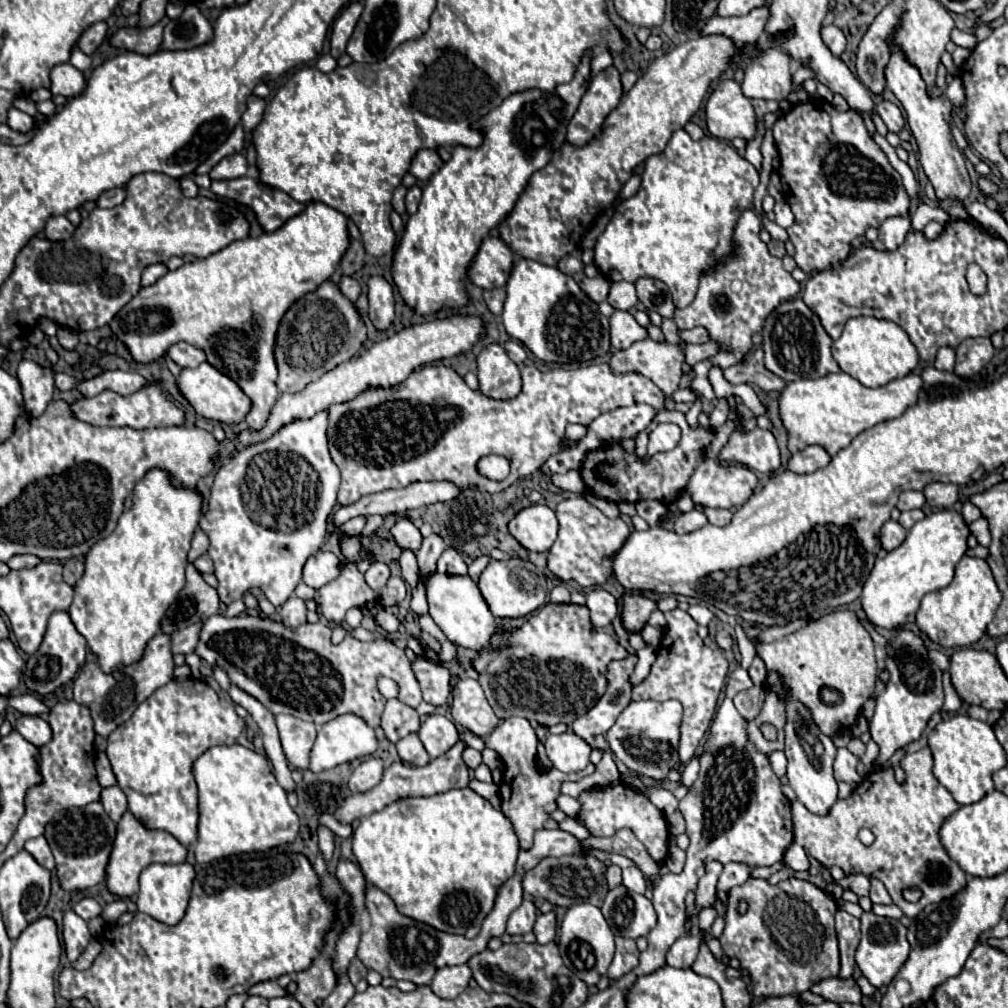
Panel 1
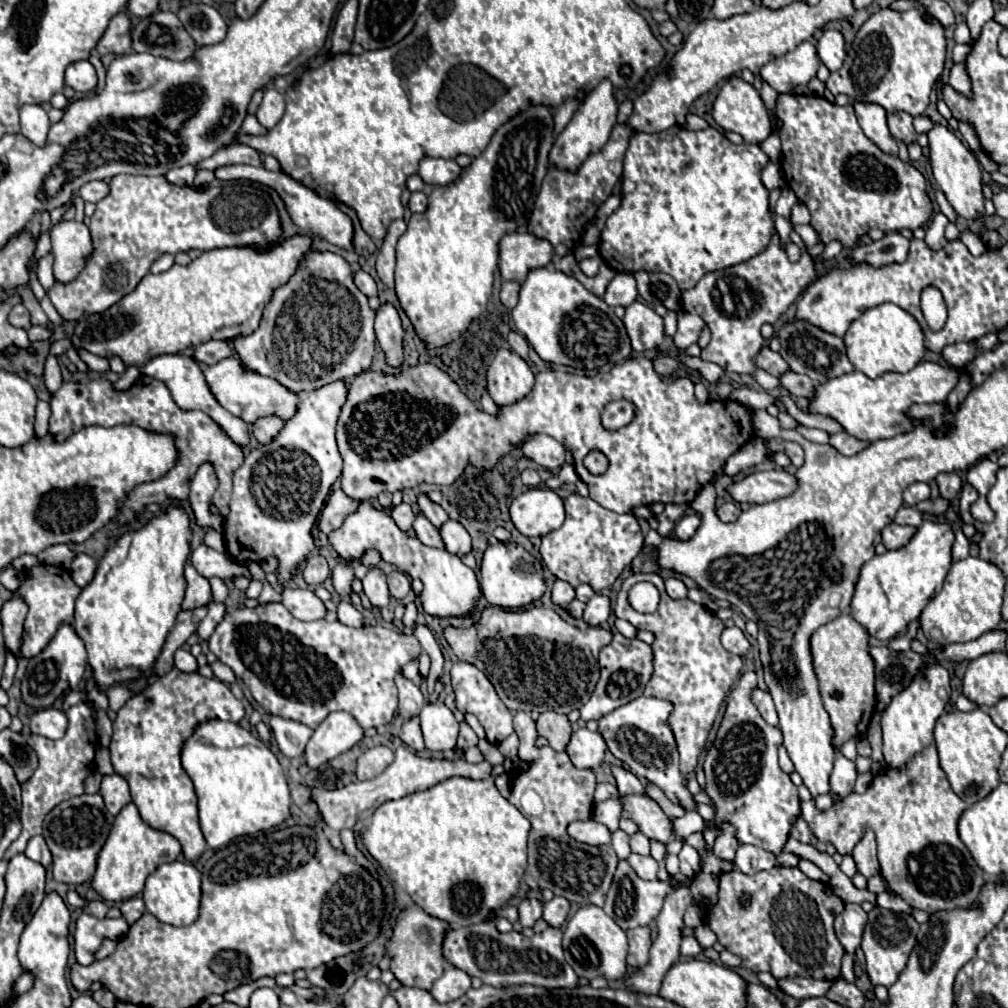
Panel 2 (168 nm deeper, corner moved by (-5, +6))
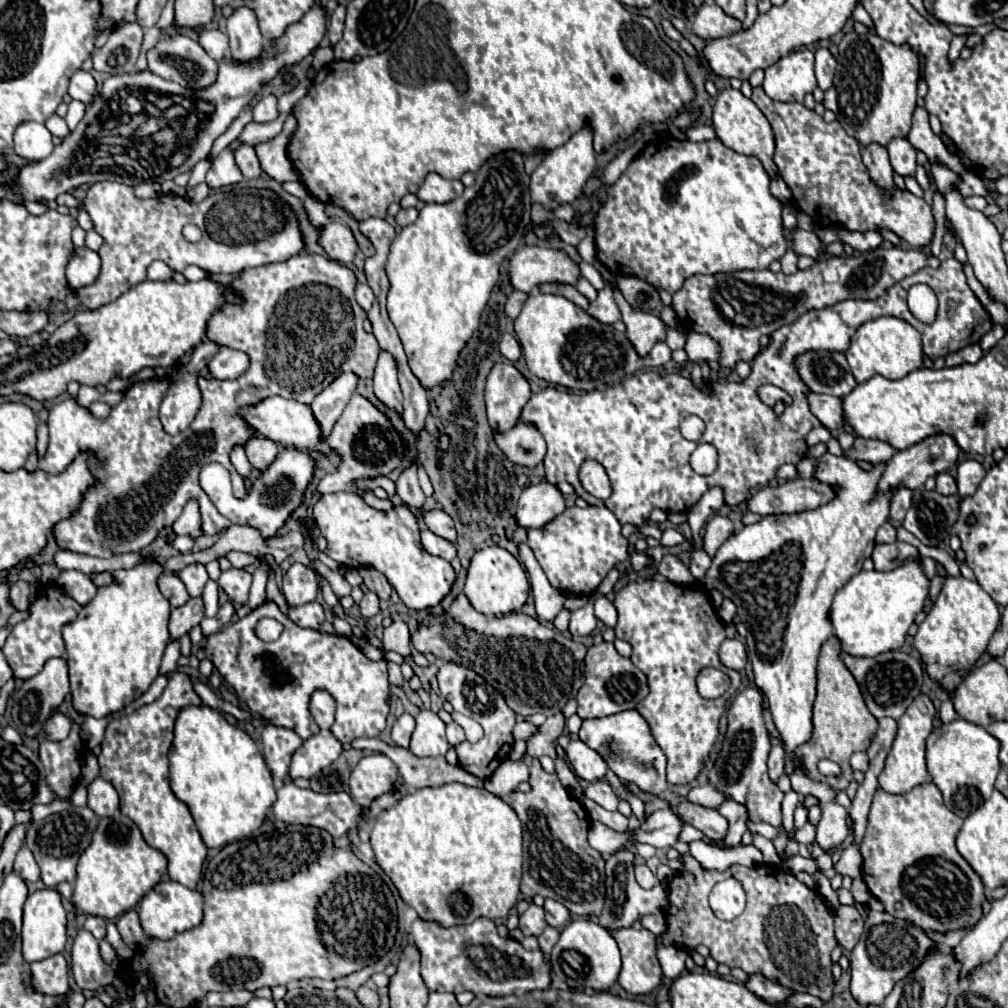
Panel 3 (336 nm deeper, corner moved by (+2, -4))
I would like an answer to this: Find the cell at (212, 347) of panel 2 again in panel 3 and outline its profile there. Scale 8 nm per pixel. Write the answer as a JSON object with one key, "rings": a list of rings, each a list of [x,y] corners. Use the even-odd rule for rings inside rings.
{"rings":[[[223,346],[219,354],[209,362],[209,372],[219,380],[235,380],[249,370],[249,356],[241,350]]]}

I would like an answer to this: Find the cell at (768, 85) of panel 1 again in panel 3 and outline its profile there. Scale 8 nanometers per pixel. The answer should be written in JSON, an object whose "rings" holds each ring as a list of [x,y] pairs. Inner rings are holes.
{"rings":[[[807,48],[787,54],[765,70],[763,90],[779,102],[803,102],[803,96],[817,86],[813,64],[815,56]]]}

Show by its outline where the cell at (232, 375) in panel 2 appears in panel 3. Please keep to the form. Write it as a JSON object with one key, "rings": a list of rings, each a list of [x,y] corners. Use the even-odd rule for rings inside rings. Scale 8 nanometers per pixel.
{"rings":[[[271,396],[271,398],[265,398],[251,408],[245,408],[243,418],[247,420],[247,424],[253,430],[257,430],[257,434],[263,434],[265,438],[271,438],[273,442],[277,442],[281,446],[295,446],[299,450],[329,454],[327,442],[323,440],[323,434],[321,434],[319,422],[313,418],[311,408],[301,404],[301,402],[287,400],[287,398],[281,398],[281,396]]]}

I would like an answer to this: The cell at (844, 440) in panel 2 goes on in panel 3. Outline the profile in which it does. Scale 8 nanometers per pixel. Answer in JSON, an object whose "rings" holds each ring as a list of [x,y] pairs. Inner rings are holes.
{"rings":[[[855,438],[851,450],[847,450],[847,458],[851,460],[867,460],[871,464],[885,464],[895,454],[889,442],[877,442],[873,438]]]}

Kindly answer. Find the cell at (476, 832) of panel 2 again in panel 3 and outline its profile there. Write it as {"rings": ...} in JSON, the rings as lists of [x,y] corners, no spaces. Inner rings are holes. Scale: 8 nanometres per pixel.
{"rings":[[[451,782],[405,794],[397,806],[391,806],[377,818],[371,830],[371,846],[377,856],[377,864],[393,880],[401,898],[415,908],[423,920],[457,926],[469,924],[477,918],[507,918],[509,910],[517,904],[523,862],[521,832],[521,822],[509,800],[489,794],[485,788]]]}

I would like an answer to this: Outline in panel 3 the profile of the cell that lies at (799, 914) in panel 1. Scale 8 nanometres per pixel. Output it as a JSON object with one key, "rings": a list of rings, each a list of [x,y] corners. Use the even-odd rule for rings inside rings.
{"rings":[[[681,854],[679,860],[683,862],[683,870],[681,874],[675,874],[669,884],[669,902],[665,908],[665,922],[667,928],[663,934],[659,934],[659,940],[663,946],[677,946],[683,950],[691,950],[697,948],[699,944],[709,948],[709,954],[715,962],[719,964],[727,964],[729,968],[743,968],[747,974],[763,974],[767,980],[775,980],[777,984],[793,990],[793,992],[807,992],[813,994],[817,998],[821,998],[823,1002],[829,1002],[833,998],[833,974],[831,974],[831,950],[835,948],[837,940],[833,934],[833,912],[831,908],[823,902],[823,898],[807,888],[803,882],[799,882],[789,870],[781,868],[781,866],[741,866],[741,864],[733,864],[729,866],[725,872],[717,872],[717,870],[705,870],[699,866],[699,862],[689,854]],[[729,876],[735,876],[743,882],[743,886],[747,888],[747,908],[741,916],[737,916],[731,922],[719,920],[711,906],[709,906],[709,892],[711,888]]]}

